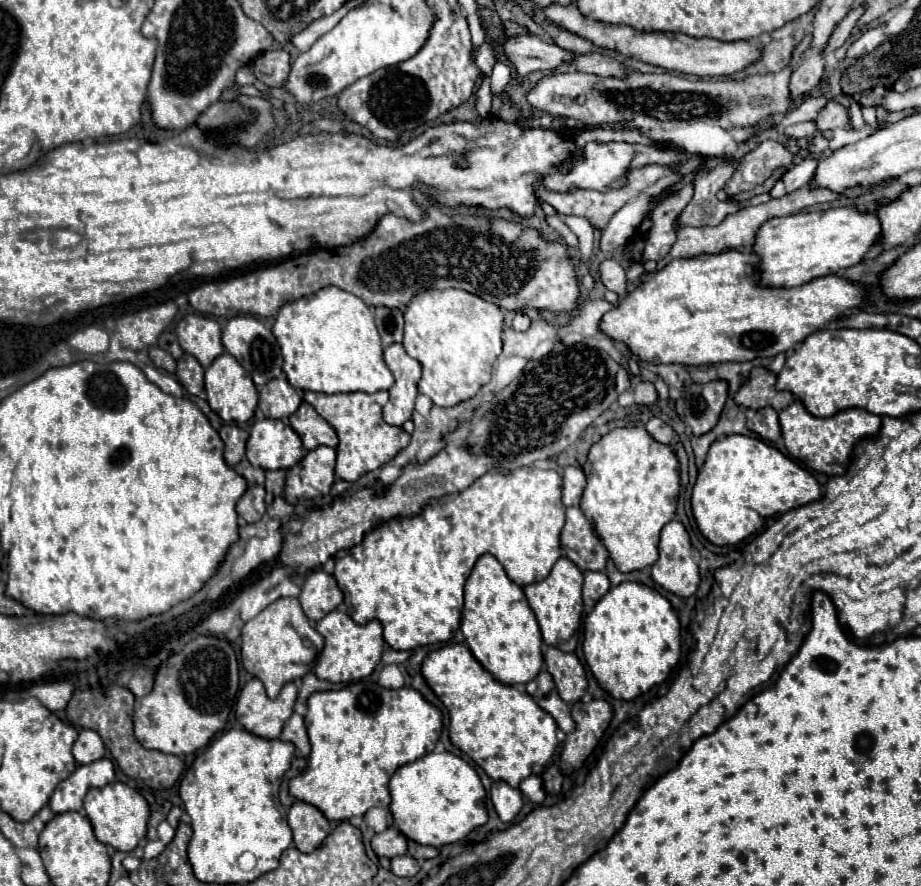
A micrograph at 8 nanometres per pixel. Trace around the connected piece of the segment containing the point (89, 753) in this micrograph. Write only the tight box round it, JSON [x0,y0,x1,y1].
[74,729,106,765]

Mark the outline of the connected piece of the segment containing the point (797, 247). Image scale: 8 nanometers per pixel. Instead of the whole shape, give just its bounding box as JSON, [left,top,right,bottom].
[752,207,880,287]

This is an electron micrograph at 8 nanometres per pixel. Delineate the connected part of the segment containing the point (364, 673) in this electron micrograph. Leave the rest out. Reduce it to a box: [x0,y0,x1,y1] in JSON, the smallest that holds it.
[314,611,384,683]

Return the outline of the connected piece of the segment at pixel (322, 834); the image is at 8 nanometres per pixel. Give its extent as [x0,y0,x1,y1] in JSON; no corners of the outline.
[288,801,330,853]

